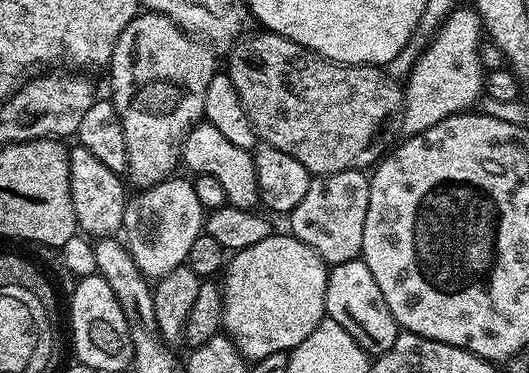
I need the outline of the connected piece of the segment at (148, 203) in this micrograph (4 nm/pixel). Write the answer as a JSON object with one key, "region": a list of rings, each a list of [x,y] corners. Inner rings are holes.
{"region":[[[175,174],[151,188],[143,188],[137,194],[131,195],[126,201],[122,232],[124,243],[134,256],[136,266],[147,278],[167,276],[172,270],[183,267],[188,258],[188,250],[192,250],[192,242],[204,232],[204,210],[200,206],[200,198],[196,198],[193,179],[181,180],[181,175]]]}

